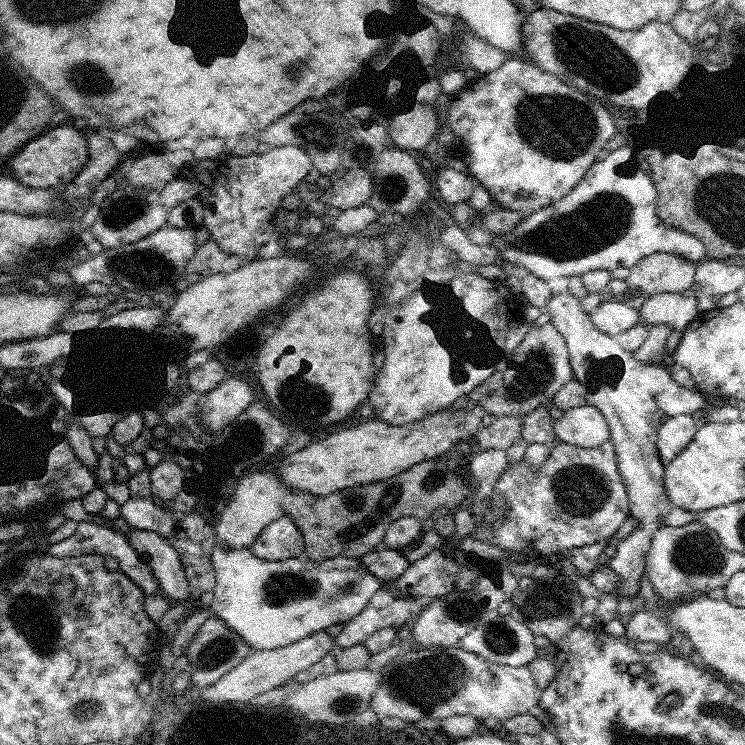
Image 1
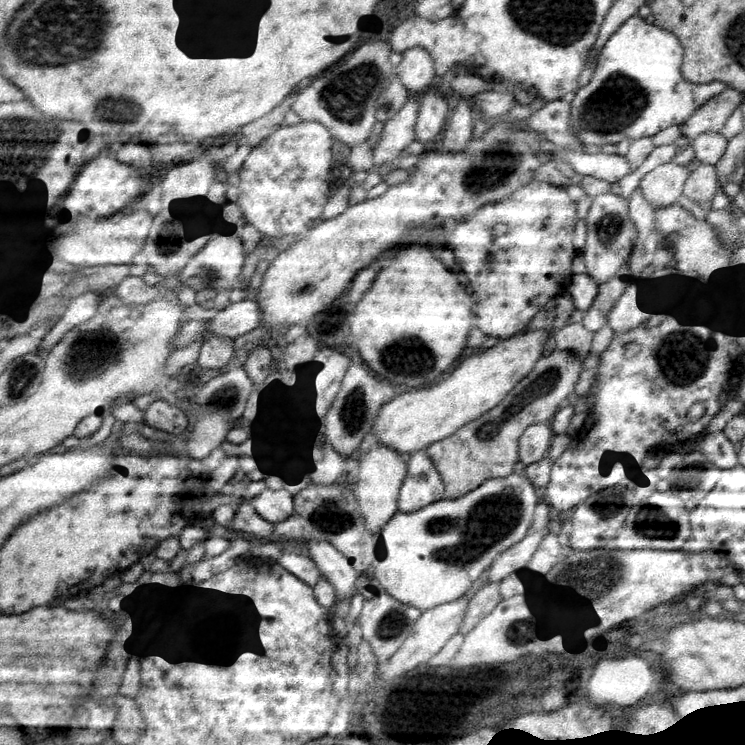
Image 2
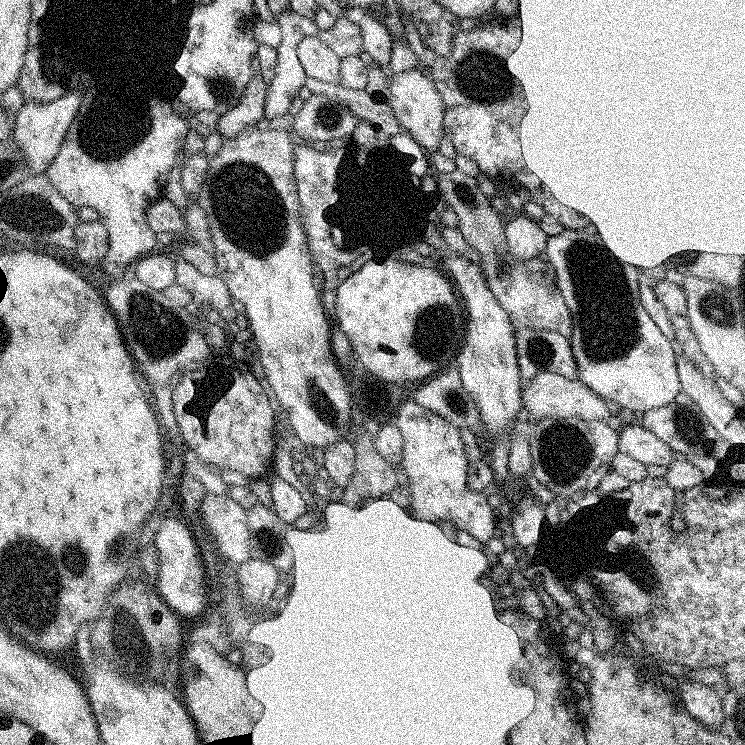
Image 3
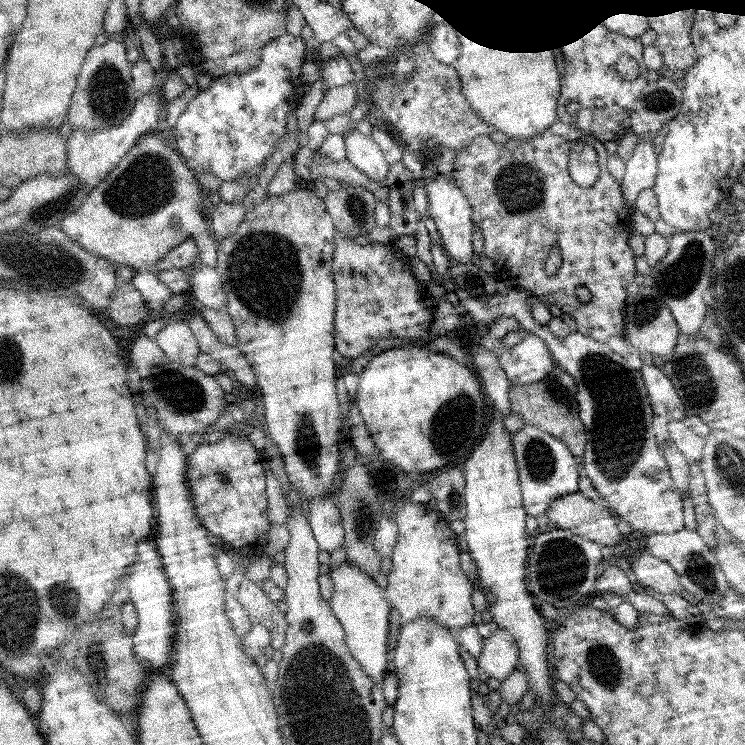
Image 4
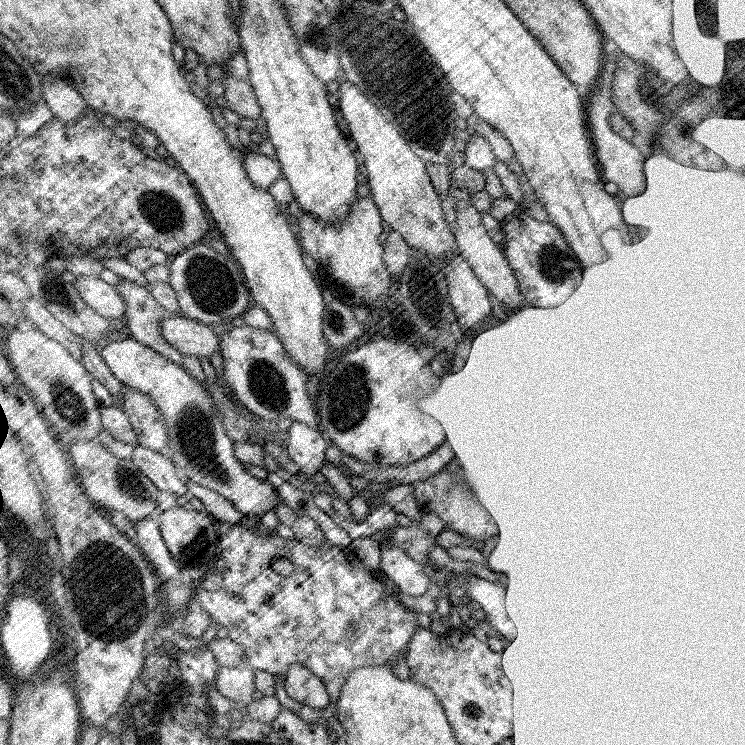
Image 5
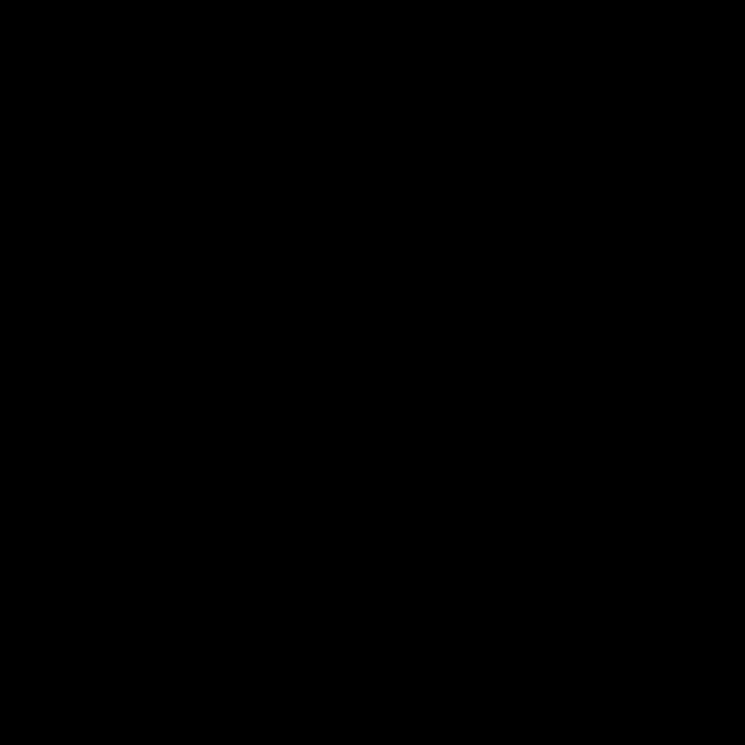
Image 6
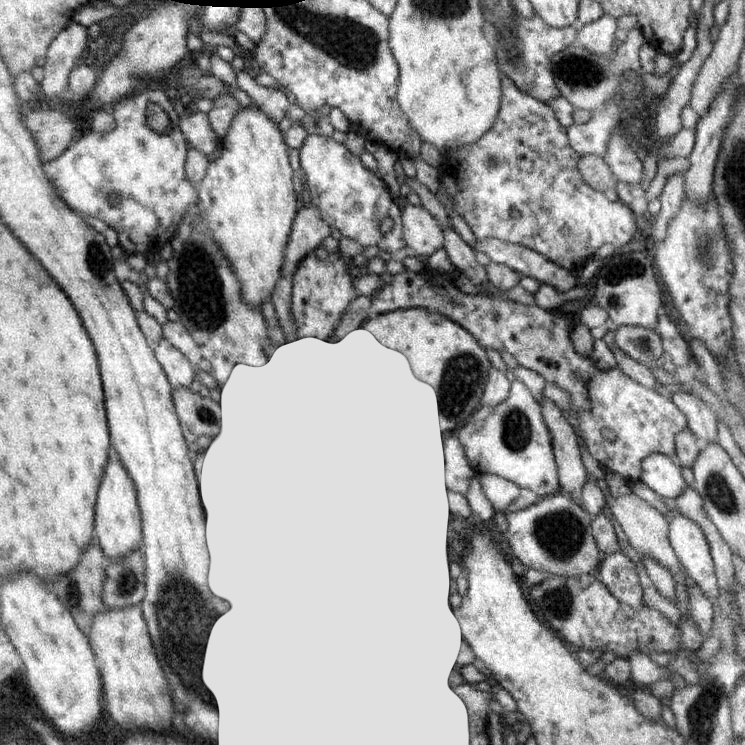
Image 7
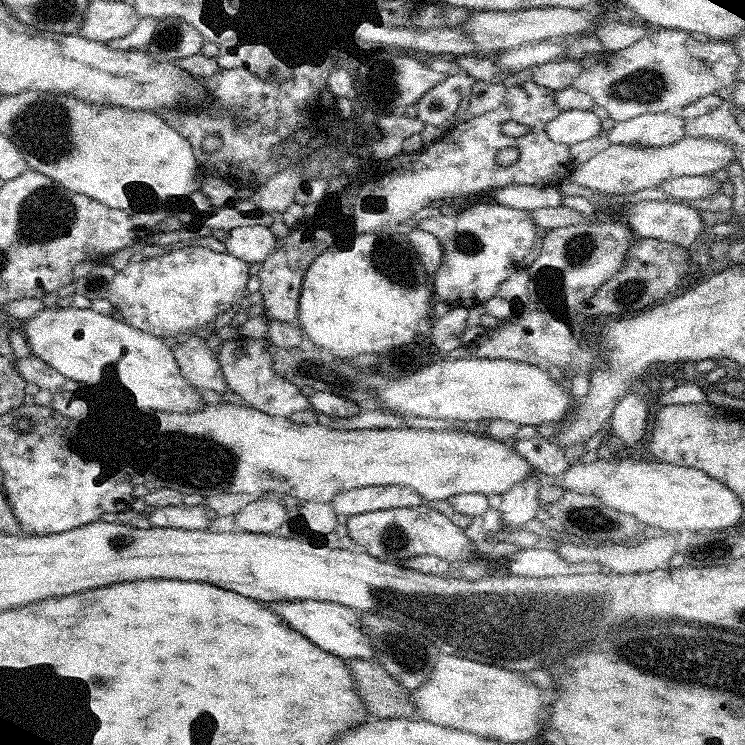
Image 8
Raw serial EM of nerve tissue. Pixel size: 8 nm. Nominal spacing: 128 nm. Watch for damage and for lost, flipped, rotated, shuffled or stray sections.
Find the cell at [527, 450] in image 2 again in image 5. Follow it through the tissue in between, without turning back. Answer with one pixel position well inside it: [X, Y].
[306, 447]

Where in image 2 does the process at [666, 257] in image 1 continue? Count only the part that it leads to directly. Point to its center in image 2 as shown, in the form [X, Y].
[711, 118]

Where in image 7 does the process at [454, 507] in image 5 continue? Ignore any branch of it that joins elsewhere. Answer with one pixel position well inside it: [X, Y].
[322, 287]

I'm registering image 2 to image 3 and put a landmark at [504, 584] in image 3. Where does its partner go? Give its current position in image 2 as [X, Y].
[185, 491]

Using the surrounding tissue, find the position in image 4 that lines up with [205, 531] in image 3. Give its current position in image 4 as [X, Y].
[192, 600]

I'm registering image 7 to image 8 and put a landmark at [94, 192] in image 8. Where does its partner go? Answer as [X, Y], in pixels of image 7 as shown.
[395, 76]

